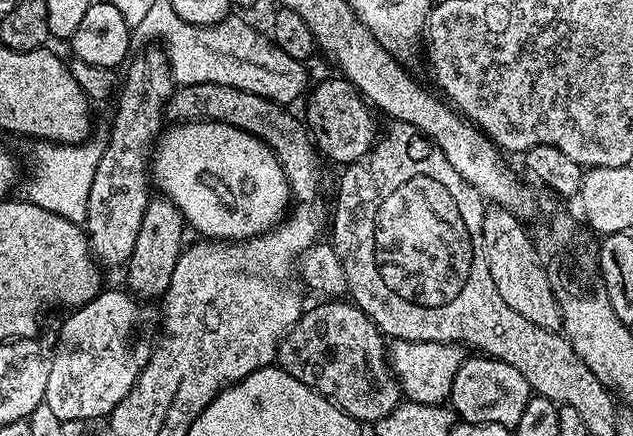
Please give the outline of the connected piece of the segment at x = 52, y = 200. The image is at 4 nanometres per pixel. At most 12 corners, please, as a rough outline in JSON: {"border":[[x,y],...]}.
{"border":[[40,141],[23,196],[83,226],[105,142]]}

